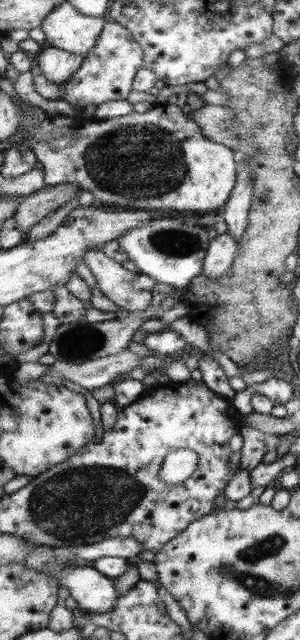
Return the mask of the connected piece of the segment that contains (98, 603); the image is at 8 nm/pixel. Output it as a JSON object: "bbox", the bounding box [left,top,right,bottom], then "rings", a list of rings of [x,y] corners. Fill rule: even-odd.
{"bbox":[55,563,119,614],"rings":[[[67,563],[55,578],[61,586],[71,591],[83,611],[109,614],[119,600],[116,579],[105,576],[91,564],[80,567]]]}

